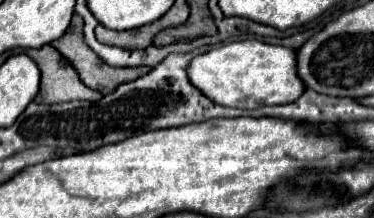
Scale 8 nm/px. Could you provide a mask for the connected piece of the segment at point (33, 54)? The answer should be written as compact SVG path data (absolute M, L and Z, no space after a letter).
M45 45L41 49L23 49L39 67L41 71L41 87L39 87L39 101L41 103L65 103L75 99L85 101L99 101L101 93L85 87L77 75L77 71L63 59L63 55Z

